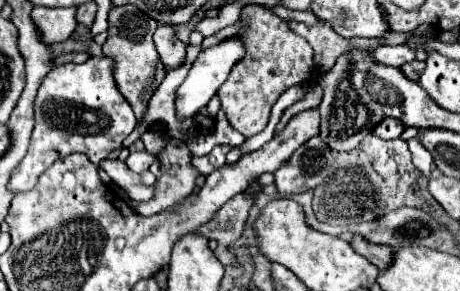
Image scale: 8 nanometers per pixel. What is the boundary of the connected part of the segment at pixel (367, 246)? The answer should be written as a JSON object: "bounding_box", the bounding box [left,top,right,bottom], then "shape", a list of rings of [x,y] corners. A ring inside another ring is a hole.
{"bounding_box":[350,234,392,270],"shape":[[[354,234],[350,246],[356,252],[360,252],[360,256],[364,256],[374,266],[378,266],[380,270],[386,270],[388,264],[390,264],[390,260],[392,260],[392,248],[390,246],[376,246],[376,244],[364,240],[360,234]]]}

